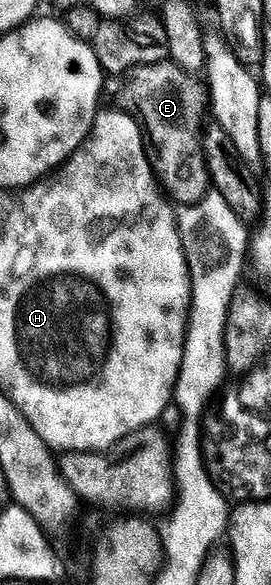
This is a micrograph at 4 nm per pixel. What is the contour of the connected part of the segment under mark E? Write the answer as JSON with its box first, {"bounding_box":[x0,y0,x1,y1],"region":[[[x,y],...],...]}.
{"bounding_box":[122,61,212,205],"region":[[[173,61],[156,64],[144,64],[133,67],[125,76],[126,84],[122,87],[124,110],[134,116],[146,140],[150,165],[154,175],[158,178],[158,186],[175,204],[189,205],[199,203],[211,190],[212,182],[209,165],[202,146],[203,132],[198,125],[198,113],[208,107],[208,91],[195,76],[189,75],[184,69],[177,67]]]}

